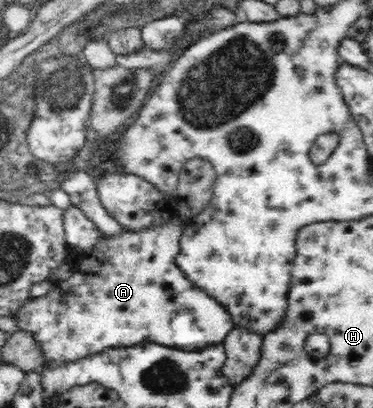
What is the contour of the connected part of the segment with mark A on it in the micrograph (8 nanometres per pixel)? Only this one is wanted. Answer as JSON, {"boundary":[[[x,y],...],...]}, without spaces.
{"boundary":[[[172,222],[167,226],[130,231],[116,237],[105,235],[99,248],[94,245],[94,251],[78,251],[79,258],[72,263],[71,276],[58,281],[58,285],[46,295],[28,300],[16,313],[21,329],[35,333],[47,361],[80,359],[106,347],[134,345],[140,341],[154,341],[172,347],[176,345],[182,349],[202,349],[219,344],[234,323],[219,302],[196,289],[175,265],[178,237],[183,227]]]}

